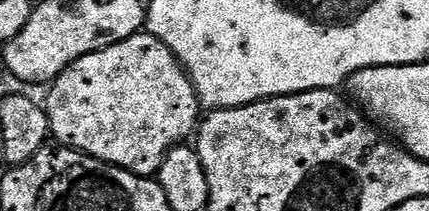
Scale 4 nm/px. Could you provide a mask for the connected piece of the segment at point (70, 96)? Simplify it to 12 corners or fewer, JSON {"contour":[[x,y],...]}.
{"contour":[[147,33],[47,91],[59,146],[155,176],[202,104]]}

